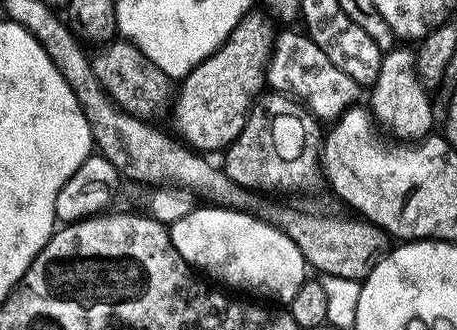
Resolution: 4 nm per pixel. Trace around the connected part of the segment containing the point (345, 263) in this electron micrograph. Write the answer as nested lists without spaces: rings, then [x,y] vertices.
[[[85,48],[81,53],[78,53],[78,94],[76,95],[76,103],[80,103],[80,111],[84,111],[84,119],[88,119],[88,127],[92,131],[92,139],[94,140],[94,149],[97,150],[101,157],[108,159],[108,163],[112,163],[112,167],[116,167],[118,174],[125,180],[127,177],[130,181],[139,181],[142,185],[150,185],[149,187],[184,189],[207,206],[239,209],[241,213],[257,214],[263,221],[269,221],[271,225],[275,225],[277,229],[284,231],[284,235],[288,235],[288,239],[292,239],[292,243],[296,243],[296,247],[300,247],[300,255],[304,255],[307,266],[311,270],[319,269],[320,274],[327,277],[339,276],[341,279],[363,282],[372,271],[372,267],[376,267],[376,263],[380,263],[380,259],[384,259],[392,248],[390,234],[384,232],[379,225],[374,225],[357,215],[325,217],[322,213],[305,213],[302,209],[289,209],[286,205],[273,205],[270,201],[257,201],[254,198],[257,196],[251,190],[236,184],[227,175],[225,168],[218,166],[217,169],[206,158],[209,156],[191,149],[177,136],[174,136],[175,138],[169,137],[164,130],[157,129],[154,126],[157,124],[140,117],[133,117],[133,115],[125,113],[121,107],[115,105],[114,100],[102,90],[102,84],[96,79],[96,71]]]

